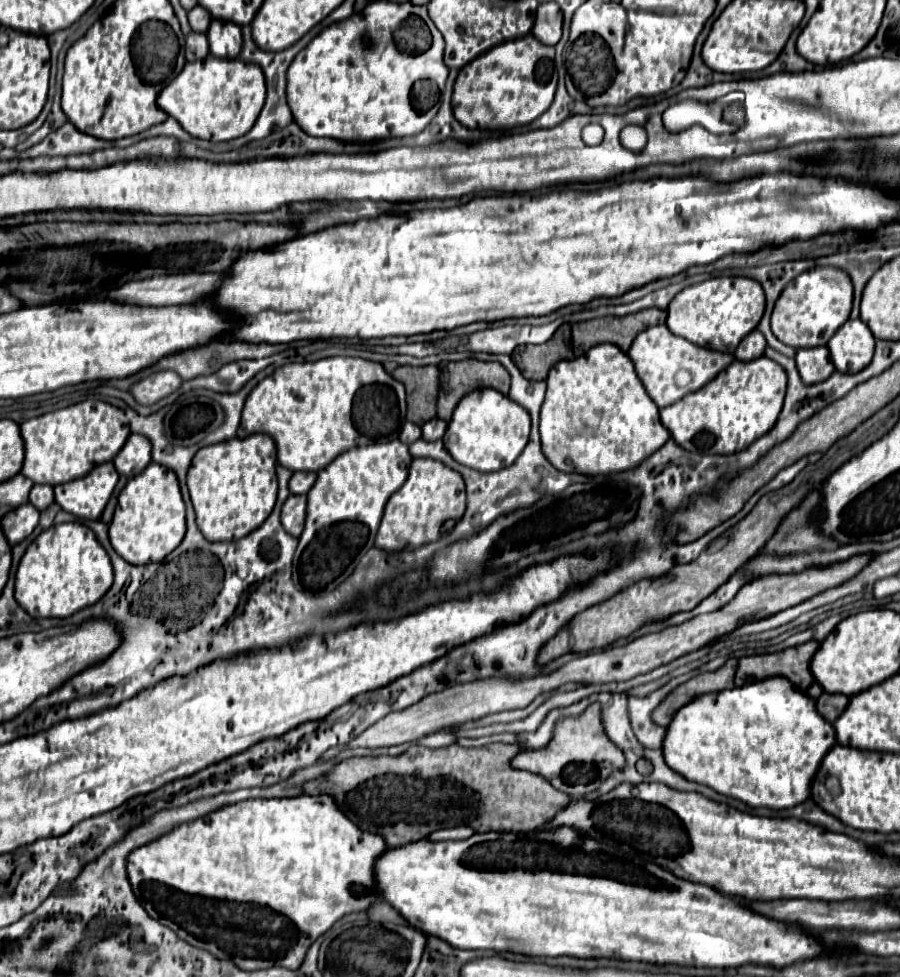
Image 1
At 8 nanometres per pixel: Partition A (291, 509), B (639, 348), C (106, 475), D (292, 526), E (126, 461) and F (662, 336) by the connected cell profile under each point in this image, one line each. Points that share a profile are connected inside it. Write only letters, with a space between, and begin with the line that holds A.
A D
B F
C
E

